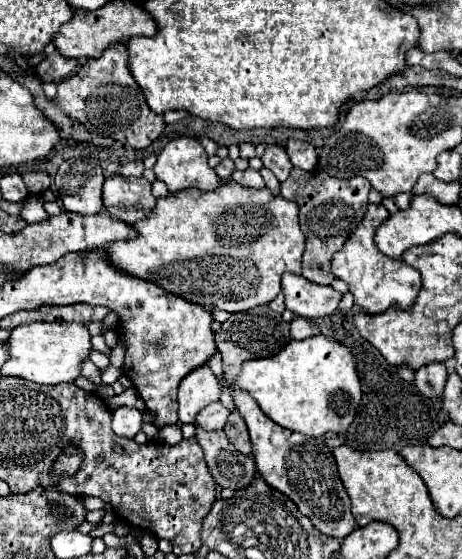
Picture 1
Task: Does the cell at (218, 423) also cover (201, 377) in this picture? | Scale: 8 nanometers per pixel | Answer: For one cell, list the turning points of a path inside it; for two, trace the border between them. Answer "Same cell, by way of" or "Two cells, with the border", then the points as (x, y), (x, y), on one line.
Two cells, with the border (194, 423), (195, 417), (198, 415), (198, 412), (202, 411), (202, 408), (206, 408), (206, 406), (209, 406), (210, 404), (219, 401)

